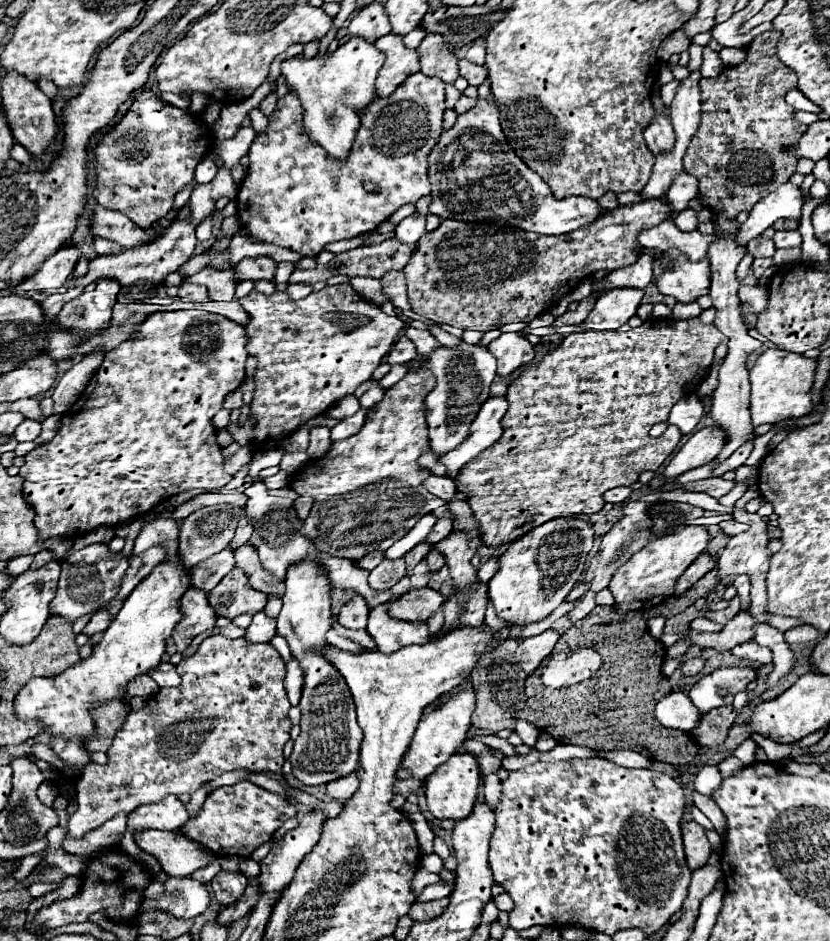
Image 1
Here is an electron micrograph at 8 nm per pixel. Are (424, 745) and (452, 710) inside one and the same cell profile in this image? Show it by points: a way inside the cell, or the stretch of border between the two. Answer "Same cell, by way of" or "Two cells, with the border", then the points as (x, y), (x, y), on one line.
Same cell, by way of (441, 729)

